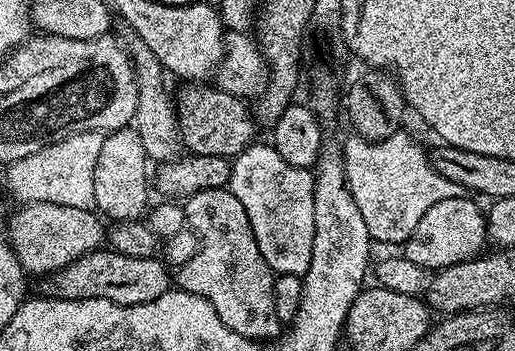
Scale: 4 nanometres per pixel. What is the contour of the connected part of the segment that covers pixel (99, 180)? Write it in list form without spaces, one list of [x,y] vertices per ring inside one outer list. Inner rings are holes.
[[[135,128],[109,132],[102,143],[98,162],[94,169],[95,208],[111,222],[139,220],[149,208],[148,185],[150,189],[150,165],[145,155],[145,148]]]

